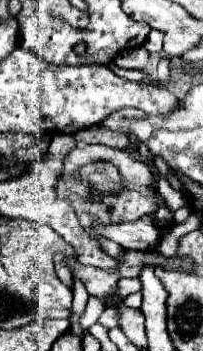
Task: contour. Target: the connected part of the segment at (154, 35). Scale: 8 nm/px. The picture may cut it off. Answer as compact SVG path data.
M151 29L149 33L149 39L147 37L146 42L144 43L144 47L148 49L150 53L160 52L163 49L163 36L159 30Z

